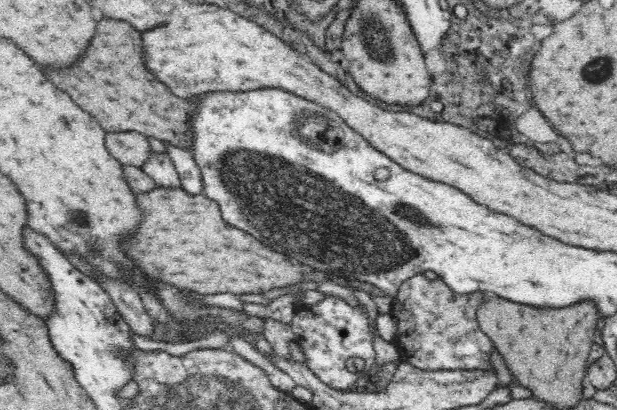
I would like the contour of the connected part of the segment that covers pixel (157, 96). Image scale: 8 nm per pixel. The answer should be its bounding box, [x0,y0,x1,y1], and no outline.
[47,19,199,151]

